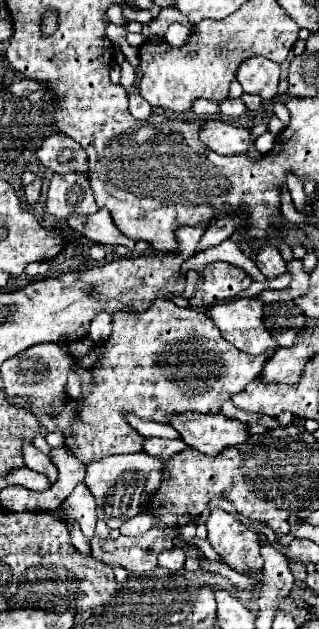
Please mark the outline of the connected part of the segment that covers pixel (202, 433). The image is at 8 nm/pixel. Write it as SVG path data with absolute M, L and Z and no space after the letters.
M222 413L216 415L174 415L170 425L180 433L180 439L192 449L204 455L218 455L222 449L240 445L248 439L244 423L236 419L226 419Z

